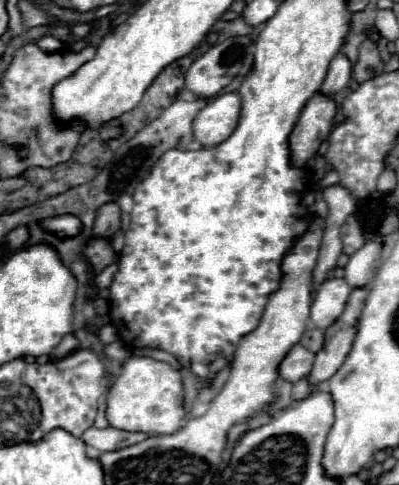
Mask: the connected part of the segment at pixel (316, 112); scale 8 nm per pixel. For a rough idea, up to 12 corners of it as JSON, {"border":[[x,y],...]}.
{"border":[[317,92],[291,134],[291,162],[305,166],[329,136],[337,104]]}

